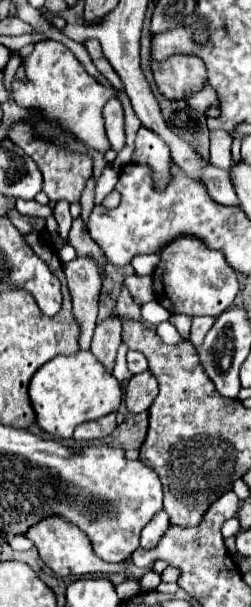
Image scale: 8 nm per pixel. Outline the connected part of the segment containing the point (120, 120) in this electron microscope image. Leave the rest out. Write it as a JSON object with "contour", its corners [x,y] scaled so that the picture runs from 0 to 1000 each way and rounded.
{"contour":[[[438,163],[414,176],[418,213],[446,245],[478,252],[502,236],[502,221],[494,214],[498,194],[486,170],[470,163]]]}

